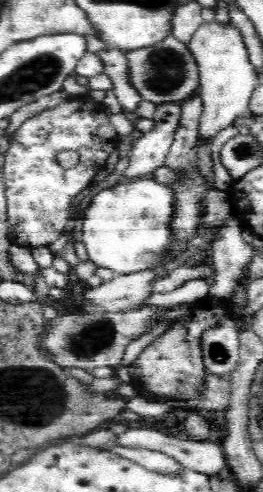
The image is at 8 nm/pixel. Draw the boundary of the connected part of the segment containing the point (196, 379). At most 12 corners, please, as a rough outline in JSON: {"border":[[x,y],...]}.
{"border":[[208,294],[134,358],[132,390],[190,402],[208,390],[204,332],[228,323]]}

